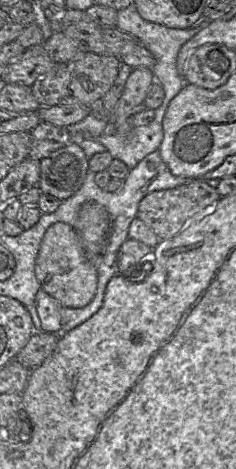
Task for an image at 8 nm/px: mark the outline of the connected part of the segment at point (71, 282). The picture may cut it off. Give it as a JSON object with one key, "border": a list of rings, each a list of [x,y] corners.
{"border":[[[64,223],[52,224],[44,234],[35,264],[42,290],[69,308],[83,308],[94,298],[98,277],[75,229]]]}

